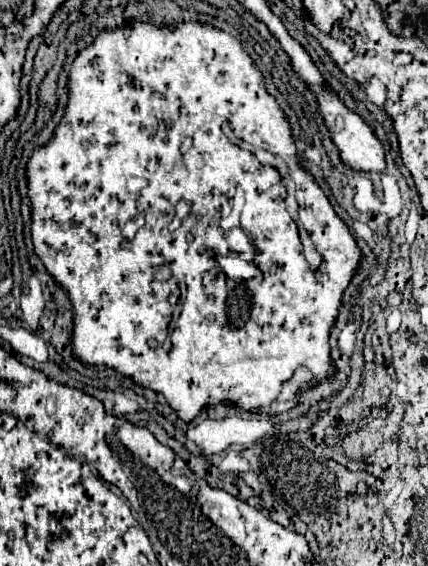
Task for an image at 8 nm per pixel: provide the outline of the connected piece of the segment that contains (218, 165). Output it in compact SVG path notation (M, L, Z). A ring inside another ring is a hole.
M148 22L146 24L126 24L126 28L120 28L116 32L102 32L92 46L84 48L76 56L76 60L72 64L72 72L70 72L70 100L68 100L66 114L64 114L62 122L58 124L54 138L46 146L42 146L38 152L32 154L28 168L26 168L26 178L28 178L28 196L32 202L34 250L40 256L40 260L44 262L46 270L54 276L54 280L70 294L70 300L74 306L74 336L72 336L74 358L82 360L84 364L110 366L110 368L122 372L124 376L134 378L138 384L164 394L168 404L178 412L178 416L184 422L194 420L198 416L198 412L208 404L232 404L232 406L246 406L248 412L280 414L280 412L290 410L294 406L292 400L290 402L278 402L278 396L282 392L282 384L286 384L294 376L296 368L306 366L310 370L310 374L314 378L320 378L320 380L336 372L336 368L330 364L328 338L330 338L330 328L334 324L334 318L342 306L342 292L346 290L348 282L352 280L352 276L358 268L360 250L358 250L358 244L354 242L354 238L350 236L348 226L338 218L338 214L330 206L330 202L324 196L324 192L320 190L320 186L314 182L314 178L304 168L300 168L298 152L296 152L296 146L294 146L294 140L290 134L290 124L286 122L274 96L270 96L266 92L262 72L254 66L254 62L244 52L240 42L236 38L232 38L228 32L222 32L222 30L216 30L212 26L198 24L198 22L180 22L172 28L156 28L154 24L148 24ZM128 178L144 178L148 182L148 186L144 186L140 192L130 194L126 188ZM232 184L238 184L244 194L256 194L256 198L252 198L252 202L244 204L242 228L223 230L219 223L231 212L231 203L226 203L226 201L233 197L230 195L232 194L232 187L230 187ZM286 192L294 194L296 208L288 206L288 194ZM180 200L188 202L190 214L186 218L182 218L182 224L178 230L170 232L169 225L175 216L175 208ZM136 214L142 214L146 224L136 232L136 236L132 240L126 240L120 234L122 232L120 222L130 220ZM298 224L306 224L304 228L308 230L312 242L316 244L316 250L322 256L322 264L316 270L312 270L304 258L302 242L298 236ZM246 230L254 240L254 252L247 252ZM214 250L220 255L232 254L242 258L242 260L256 260L260 274L250 282L248 280L244 280L244 282L230 280L222 272L218 272L214 276L214 268L220 268L216 262ZM162 264L172 266L172 270L170 270L172 276L168 278L168 282L158 282L154 278L154 270ZM178 282L184 282L188 292L186 292L184 308L182 308L180 318L176 320L176 328L172 332L172 350L166 352L166 350L162 350L162 342L166 338L172 310L178 302ZM150 338L154 338L158 342L156 348L148 346Z

